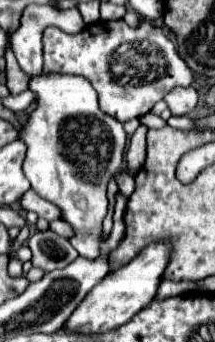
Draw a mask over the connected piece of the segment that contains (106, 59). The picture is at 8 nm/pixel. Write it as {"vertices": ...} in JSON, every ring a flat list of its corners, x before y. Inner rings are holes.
{"vertices":[[123,20,97,22,79,34,65,34,49,26,43,32,45,74,73,74,87,78,99,94,103,114,127,122,145,116,155,102,177,86,191,86,195,76,179,58,175,44,151,22,141,22,141,30,129,28]]}

